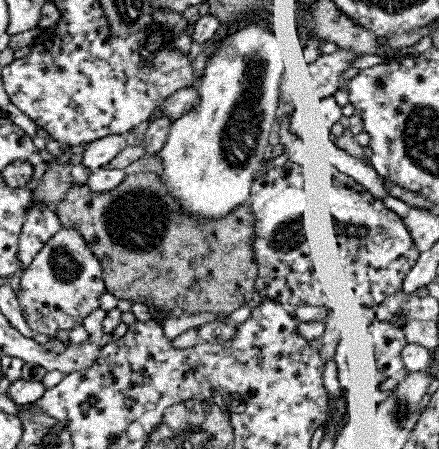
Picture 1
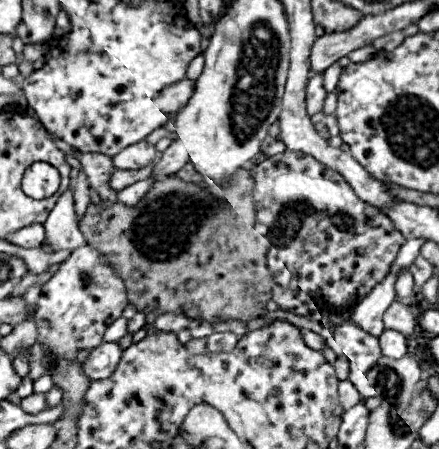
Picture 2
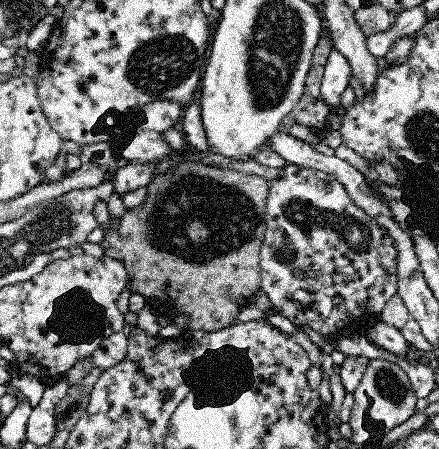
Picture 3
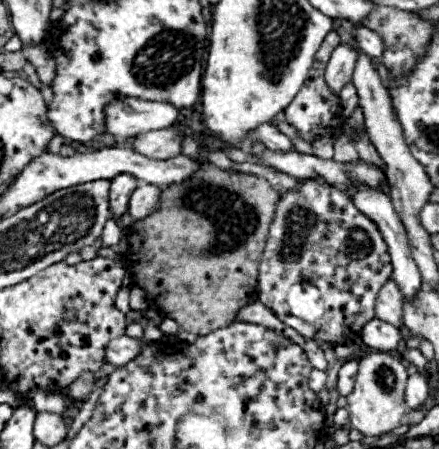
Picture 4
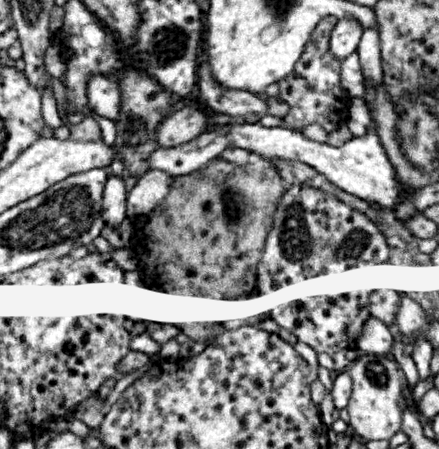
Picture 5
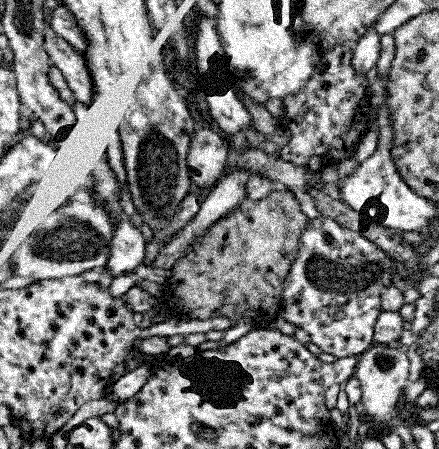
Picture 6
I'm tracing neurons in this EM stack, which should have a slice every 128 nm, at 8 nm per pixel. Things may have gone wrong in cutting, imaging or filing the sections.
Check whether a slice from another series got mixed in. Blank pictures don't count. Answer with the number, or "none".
none

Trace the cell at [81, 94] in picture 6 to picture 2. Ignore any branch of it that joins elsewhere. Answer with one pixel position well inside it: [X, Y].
[171, 100]

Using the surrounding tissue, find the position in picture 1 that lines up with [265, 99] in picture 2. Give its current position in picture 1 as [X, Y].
[264, 110]

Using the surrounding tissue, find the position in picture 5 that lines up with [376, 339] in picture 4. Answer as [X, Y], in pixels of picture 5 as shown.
[376, 350]

